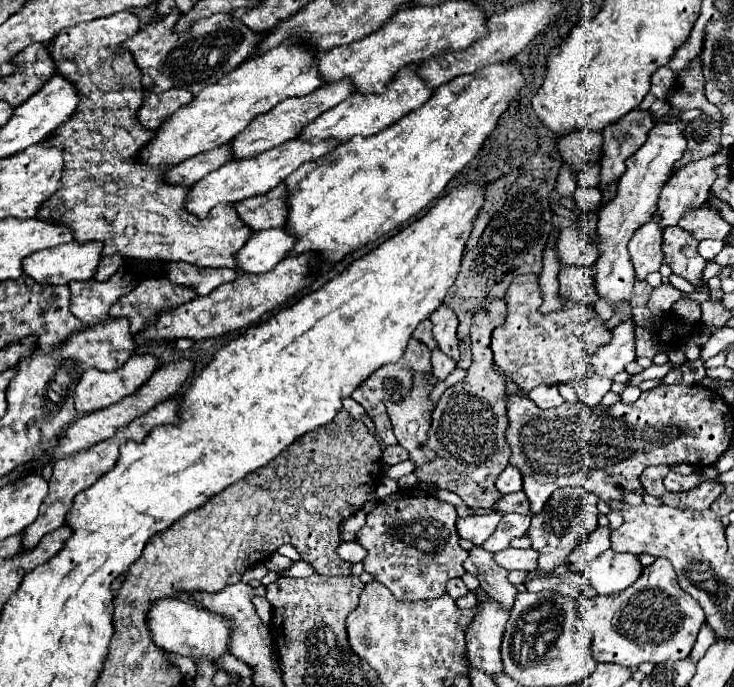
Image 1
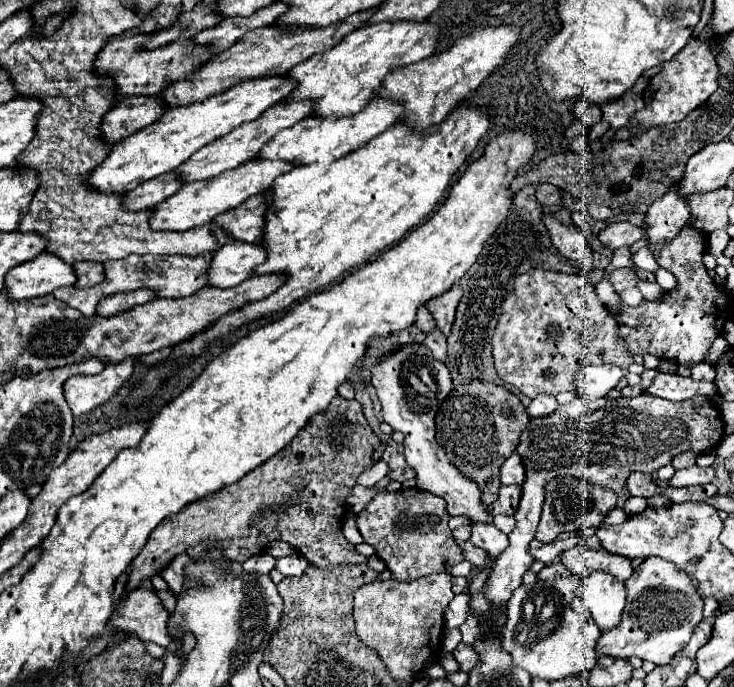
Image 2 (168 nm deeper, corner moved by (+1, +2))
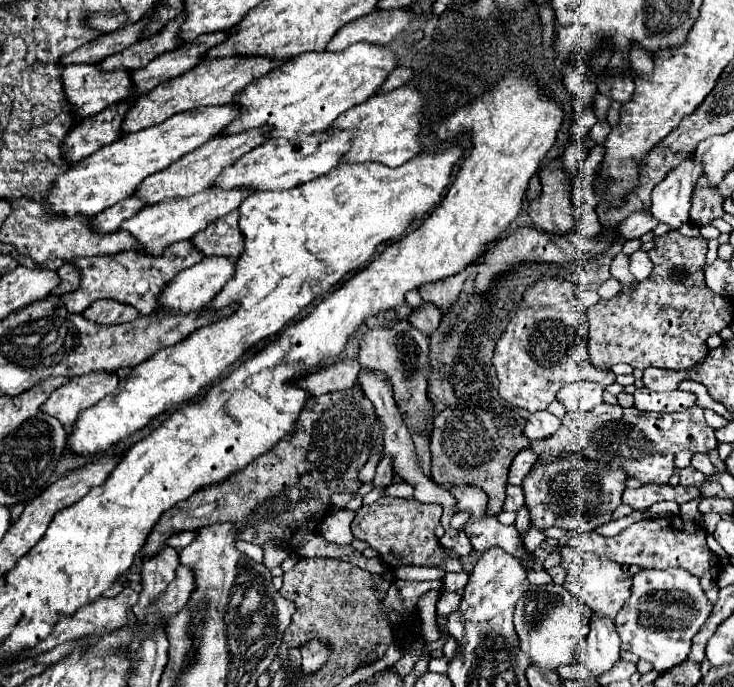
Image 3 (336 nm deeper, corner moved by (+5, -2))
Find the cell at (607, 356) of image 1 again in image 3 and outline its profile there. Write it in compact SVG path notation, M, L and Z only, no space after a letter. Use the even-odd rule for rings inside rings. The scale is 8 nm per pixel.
M579 381L579 383L571 383L567 387L563 387L557 393L557 401L565 405L567 411L573 413L585 413L591 411L593 407L603 403L603 387L597 383L589 383L589 381Z

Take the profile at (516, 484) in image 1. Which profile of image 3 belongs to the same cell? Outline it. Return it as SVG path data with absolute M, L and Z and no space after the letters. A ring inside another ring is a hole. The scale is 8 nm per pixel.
M523 449L511 463L511 471L509 471L509 483L511 485L521 485L525 475L531 471L533 463L537 461L537 455L531 449Z

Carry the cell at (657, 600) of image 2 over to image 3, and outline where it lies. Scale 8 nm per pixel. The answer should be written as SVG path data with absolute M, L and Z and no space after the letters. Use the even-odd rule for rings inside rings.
M643 569L633 577L631 599L615 617L615 627L621 637L621 649L631 651L645 661L651 661L659 671L669 671L671 667L687 659L691 651L691 639L707 621L711 609L713 605L701 589L699 579L695 579L689 571Z

